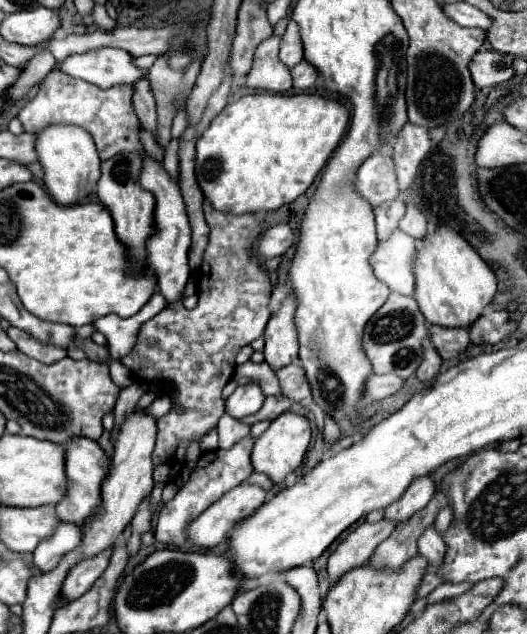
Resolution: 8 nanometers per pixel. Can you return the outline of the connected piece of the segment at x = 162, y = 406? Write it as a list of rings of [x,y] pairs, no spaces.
[[[159,396],[153,400],[153,404],[149,408],[145,408],[145,414],[153,416],[155,420],[161,418],[165,412],[169,412],[169,406],[171,406],[171,398],[169,396]]]

